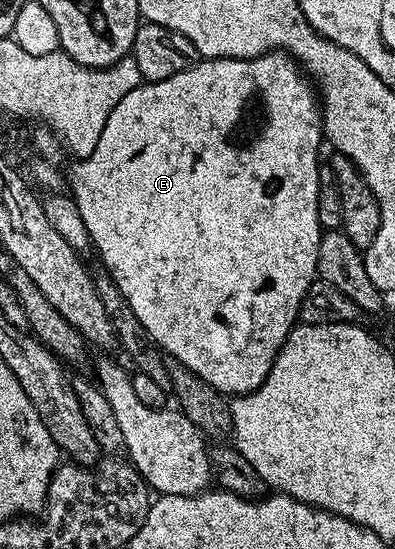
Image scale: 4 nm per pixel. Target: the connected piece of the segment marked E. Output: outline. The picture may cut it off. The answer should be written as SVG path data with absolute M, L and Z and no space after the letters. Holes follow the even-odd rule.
M283 52L263 54L257 58L246 58L246 78L250 78L250 92L258 92L262 102L268 108L268 126L264 140L260 146L244 156L224 160L220 158L218 148L218 82L222 88L222 58L209 58L189 65L187 70L178 72L166 80L144 82L126 92L122 100L110 112L110 120L106 120L106 128L102 128L102 136L98 136L98 145L90 156L79 159L72 170L72 189L70 195L81 212L86 224L86 232L90 232L90 240L95 253L100 253L104 261L103 269L114 280L114 284L126 296L130 308L134 308L134 316L142 320L142 328L165 355L190 368L206 384L220 391L225 396L249 394L258 389L262 380L270 376L270 368L278 356L281 344L292 327L297 325L302 296L306 296L306 288L317 281L316 265L318 264L318 244L321 228L318 224L318 192L320 191L320 145L322 146L322 130L312 130L312 138L308 138L308 110L304 110L304 102L308 102L308 94L300 94L300 82L292 82L292 86L280 86L280 82L268 82L272 74L296 74L301 70L295 58ZM296 110L304 110L304 118L296 114Z

